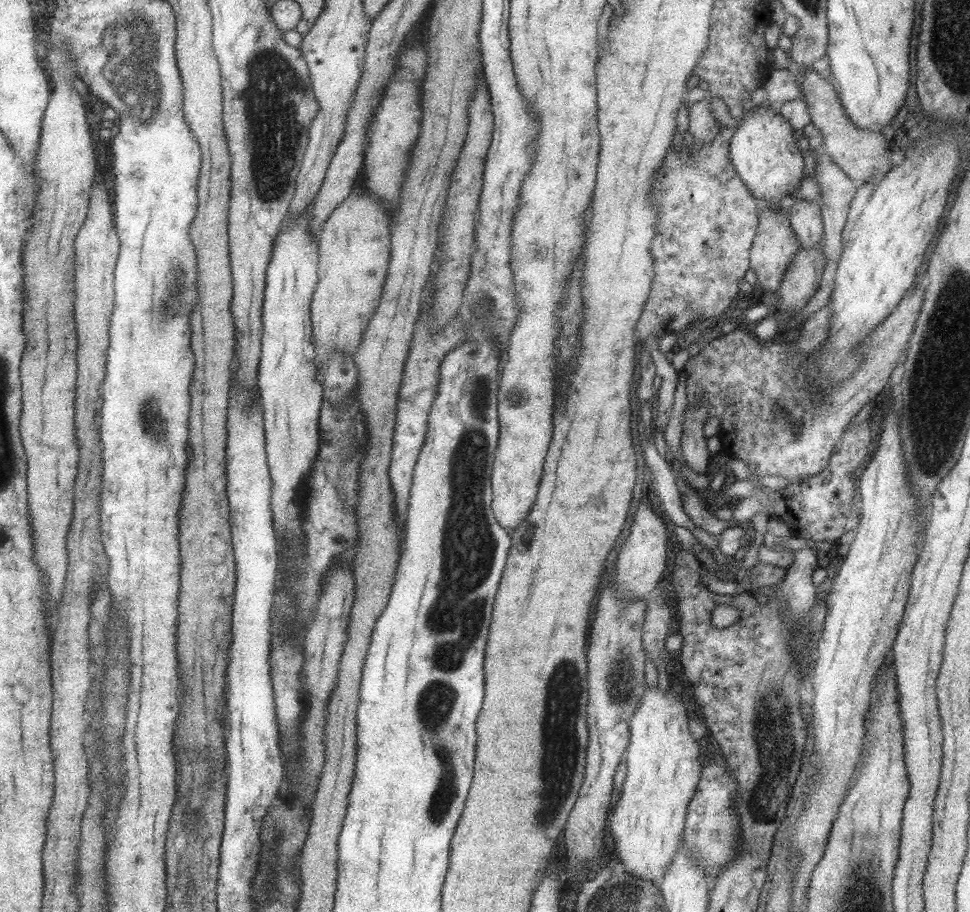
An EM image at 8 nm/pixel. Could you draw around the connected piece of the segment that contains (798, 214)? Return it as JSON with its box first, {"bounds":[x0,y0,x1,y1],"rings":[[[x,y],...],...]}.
{"bounds":[790,198,824,248],"rings":[[[795,198],[790,209],[791,226],[802,244],[801,248],[814,248],[824,239],[823,219],[820,205],[812,200]]]}

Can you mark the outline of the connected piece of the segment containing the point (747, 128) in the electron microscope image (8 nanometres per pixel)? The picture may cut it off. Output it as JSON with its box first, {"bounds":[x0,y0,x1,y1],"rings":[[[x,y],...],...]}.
{"bounds":[730,103,804,210],"rings":[[[762,103],[739,120],[739,124],[732,129],[730,140],[730,158],[736,174],[748,186],[754,198],[761,204],[772,205],[770,210],[778,210],[781,206],[780,198],[788,196],[792,190],[800,188],[800,180],[804,174],[804,156],[797,144],[795,129],[770,104]]]}

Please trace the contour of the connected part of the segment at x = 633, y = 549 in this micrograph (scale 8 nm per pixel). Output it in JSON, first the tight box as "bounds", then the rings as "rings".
{"bounds":[616,498,670,600],"rings":[[[649,498],[640,501],[629,536],[622,545],[616,568],[616,596],[622,600],[645,600],[646,596],[658,586],[660,579],[668,572],[667,542],[670,531],[663,522],[664,516],[658,516],[656,508]]]}

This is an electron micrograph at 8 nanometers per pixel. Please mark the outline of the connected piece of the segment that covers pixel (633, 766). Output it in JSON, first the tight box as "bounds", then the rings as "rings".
{"bounds":[607,684,706,882],"rings":[[[648,684],[646,691],[643,692],[640,705],[630,717],[629,745],[624,756],[627,764],[627,777],[620,792],[620,799],[607,826],[611,844],[616,848],[620,863],[624,864],[628,873],[642,880],[657,882],[666,875],[683,837],[687,808],[696,792],[700,774],[702,774],[702,760],[706,754],[704,743],[692,737],[688,729],[689,719],[688,710],[684,707],[680,693],[672,692],[669,688],[664,692],[659,685],[650,687]]]}

